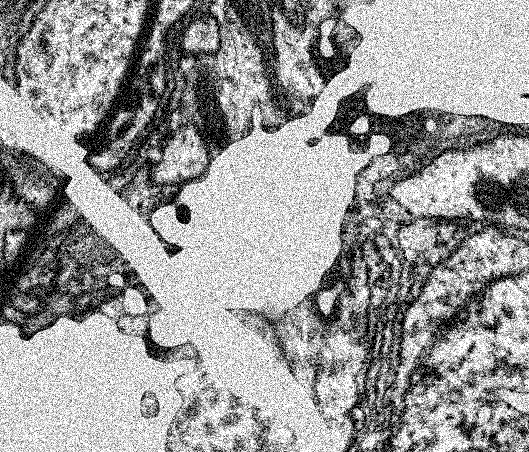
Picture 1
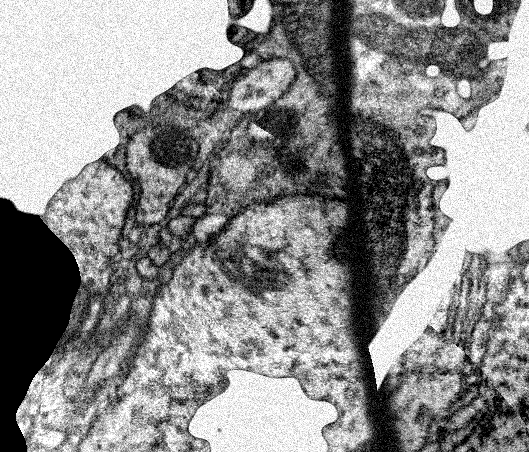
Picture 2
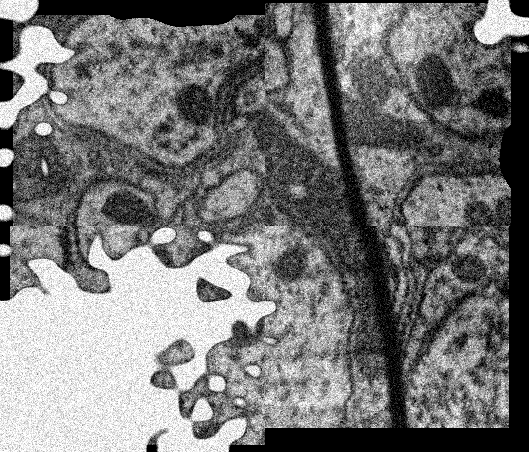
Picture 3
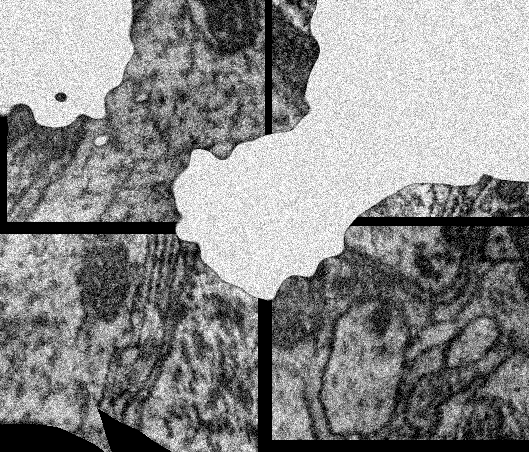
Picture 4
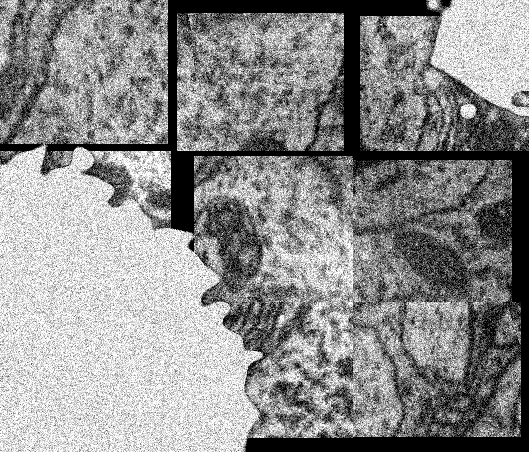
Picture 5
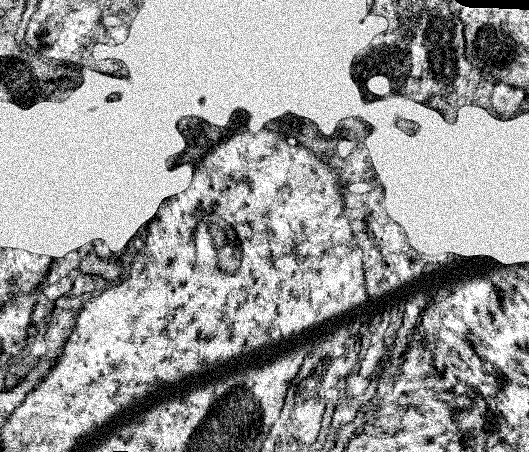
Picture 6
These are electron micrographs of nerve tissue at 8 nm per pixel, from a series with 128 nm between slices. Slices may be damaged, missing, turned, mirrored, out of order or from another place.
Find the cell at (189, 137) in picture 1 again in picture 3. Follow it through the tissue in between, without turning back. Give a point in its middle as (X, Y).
(234, 196)

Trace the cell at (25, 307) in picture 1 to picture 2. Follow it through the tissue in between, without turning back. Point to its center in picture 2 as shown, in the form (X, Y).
(180, 225)

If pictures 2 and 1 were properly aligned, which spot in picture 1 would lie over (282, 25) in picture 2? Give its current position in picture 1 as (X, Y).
(183, 81)

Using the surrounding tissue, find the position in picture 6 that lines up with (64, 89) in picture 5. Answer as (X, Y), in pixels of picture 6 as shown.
(78, 374)

